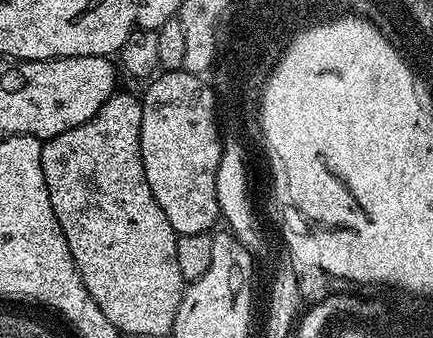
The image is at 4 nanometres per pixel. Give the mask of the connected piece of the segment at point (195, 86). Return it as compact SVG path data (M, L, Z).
M161 71L142 92L142 130L140 131L140 149L142 150L142 166L146 170L146 182L150 182L150 194L158 206L162 206L162 214L166 214L166 222L177 236L186 234L211 233L221 219L218 204L218 191L215 189L221 154L221 129L217 123L216 100L212 92L203 84L201 77L195 72Z

